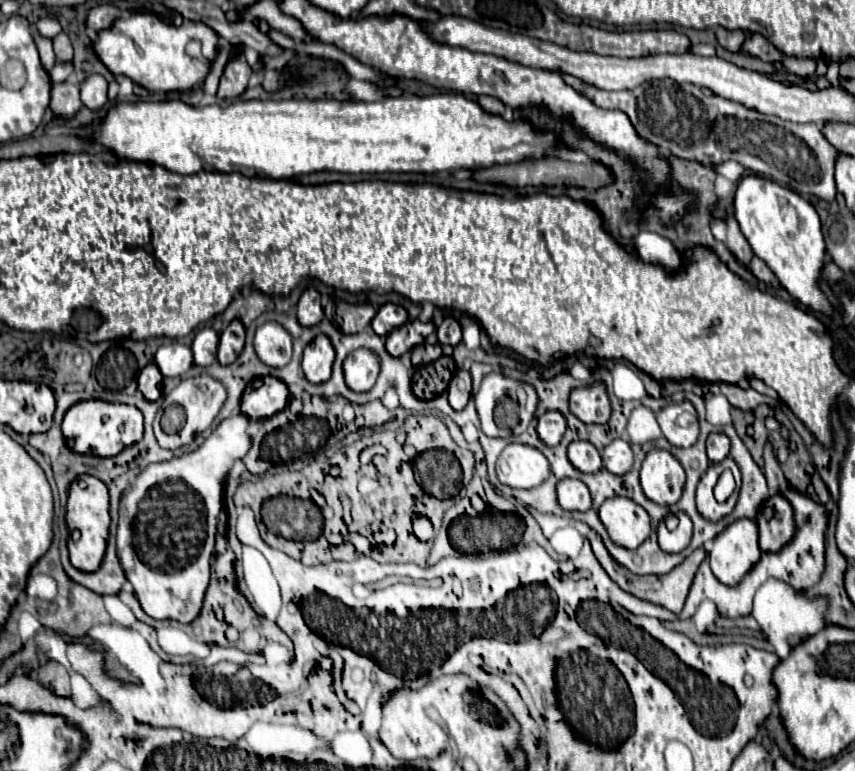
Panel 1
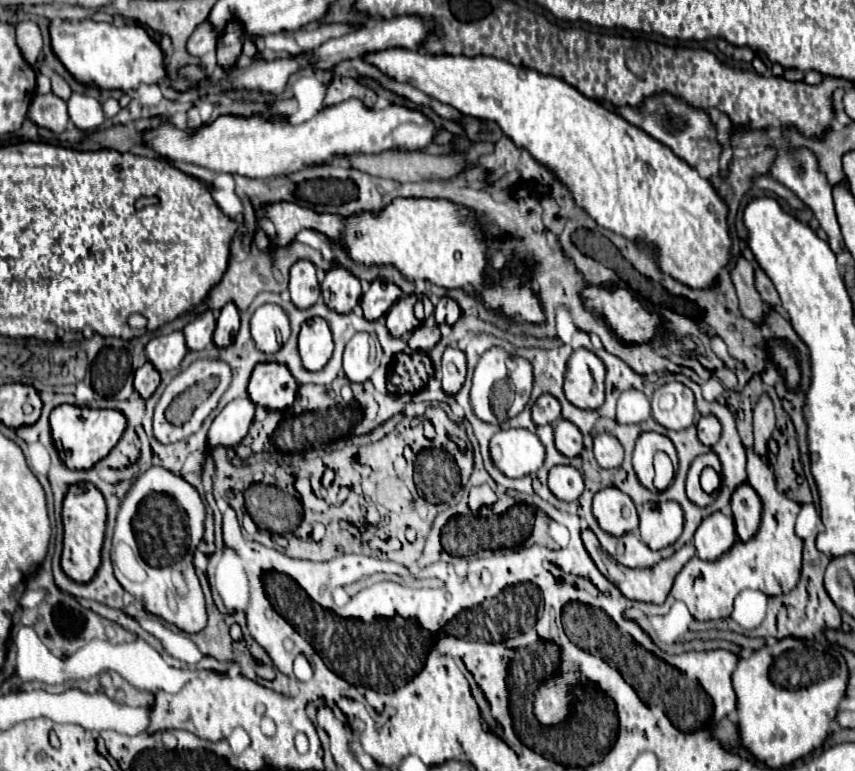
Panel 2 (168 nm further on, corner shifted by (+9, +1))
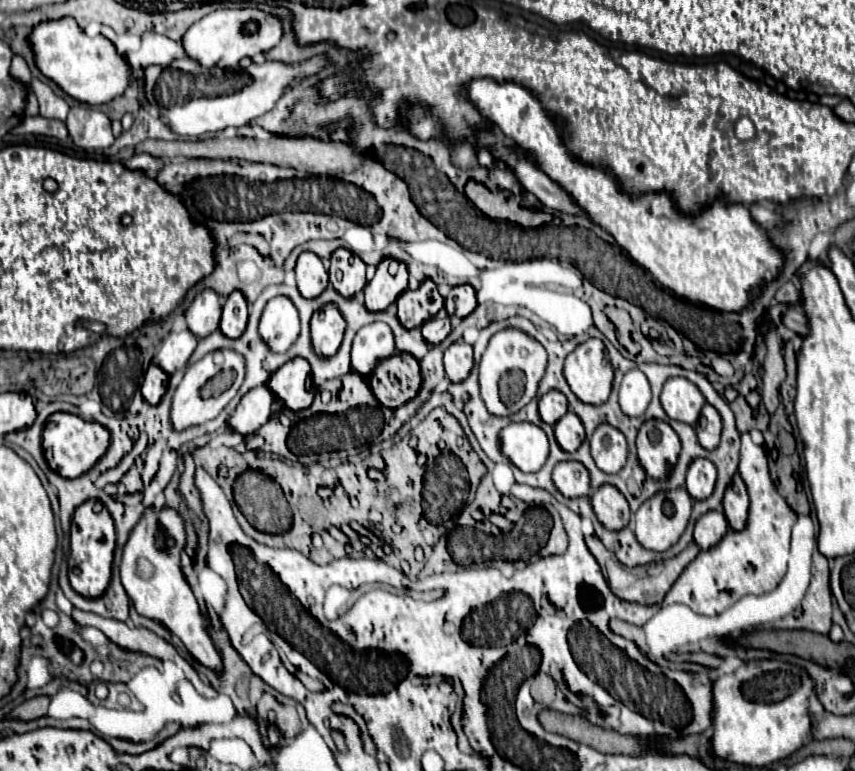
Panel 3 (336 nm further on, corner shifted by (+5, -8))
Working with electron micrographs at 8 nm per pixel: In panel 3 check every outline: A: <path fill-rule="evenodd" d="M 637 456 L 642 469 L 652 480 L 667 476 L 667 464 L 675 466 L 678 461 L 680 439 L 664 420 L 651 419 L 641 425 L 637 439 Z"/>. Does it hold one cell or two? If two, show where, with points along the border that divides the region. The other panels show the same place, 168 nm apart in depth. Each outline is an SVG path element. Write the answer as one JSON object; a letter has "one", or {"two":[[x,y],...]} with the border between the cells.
{"A":"one"}

